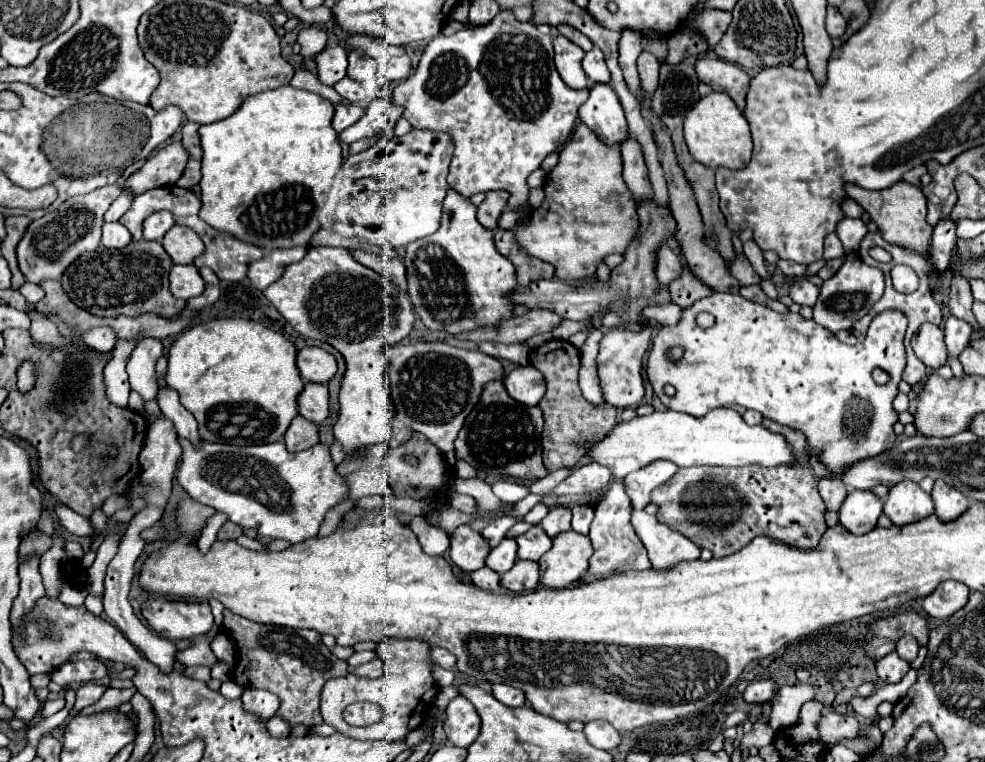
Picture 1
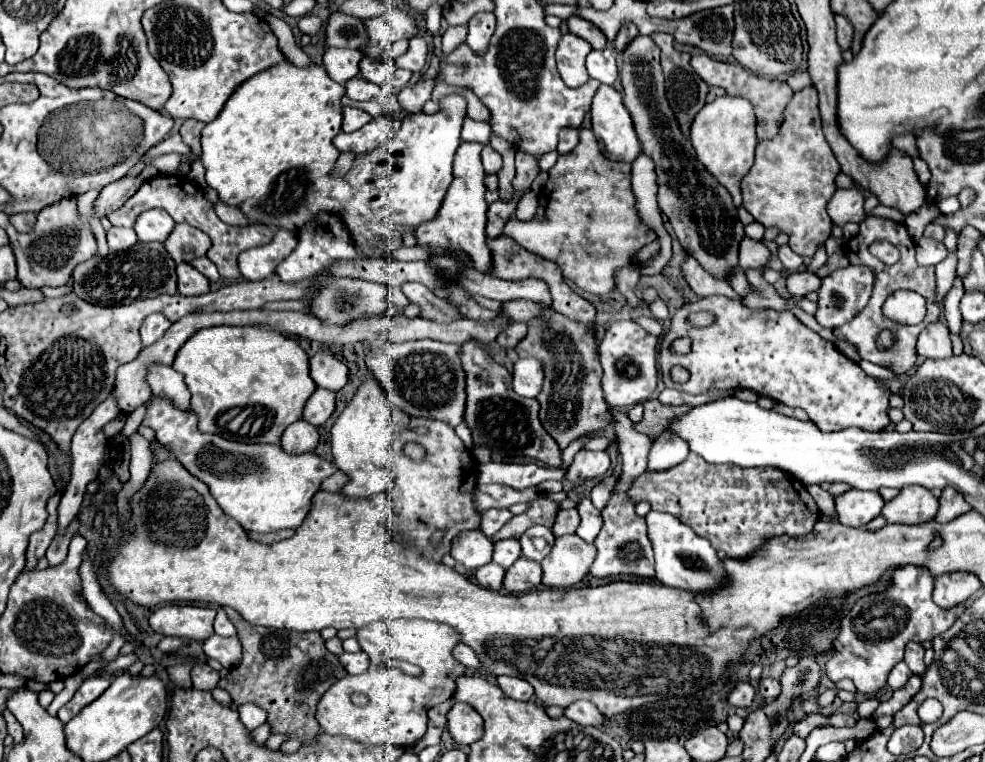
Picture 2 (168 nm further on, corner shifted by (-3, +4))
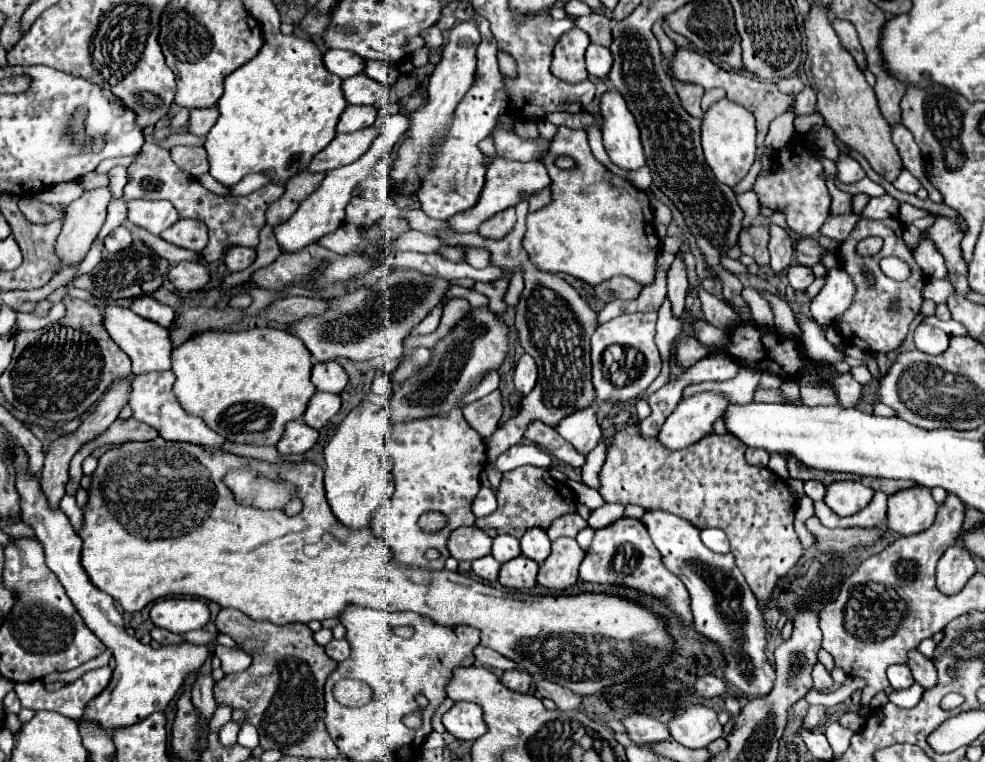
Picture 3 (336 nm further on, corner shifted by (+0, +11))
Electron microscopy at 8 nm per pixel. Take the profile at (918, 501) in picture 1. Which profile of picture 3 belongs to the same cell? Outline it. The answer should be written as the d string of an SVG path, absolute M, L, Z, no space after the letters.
M915 485L889 495L887 525L897 535L913 535L925 531L935 521L937 503L927 487Z

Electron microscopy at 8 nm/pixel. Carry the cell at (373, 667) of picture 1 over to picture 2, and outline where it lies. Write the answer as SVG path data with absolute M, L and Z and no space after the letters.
M342 652L338 658L348 674L362 674L368 670L368 656L364 652L356 652L356 654Z

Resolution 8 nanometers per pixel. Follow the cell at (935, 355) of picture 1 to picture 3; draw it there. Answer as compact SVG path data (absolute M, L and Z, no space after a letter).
M919 325L915 329L915 345L919 351L927 351L929 355L939 355L949 345L949 335L931 325Z

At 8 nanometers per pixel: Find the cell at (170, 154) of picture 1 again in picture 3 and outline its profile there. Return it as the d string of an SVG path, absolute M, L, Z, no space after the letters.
M97 187L85 191L79 199L65 207L63 229L57 237L57 255L63 259L63 267L81 261L95 237L99 235L105 217L107 205L113 199L109 187Z

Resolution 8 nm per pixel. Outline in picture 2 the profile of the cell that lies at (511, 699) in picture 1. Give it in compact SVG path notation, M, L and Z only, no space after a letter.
M498 676L498 686L506 692L506 696L510 696L514 700L530 700L534 694L534 688L522 678Z

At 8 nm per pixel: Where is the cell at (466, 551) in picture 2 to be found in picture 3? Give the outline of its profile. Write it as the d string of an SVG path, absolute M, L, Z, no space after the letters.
M459 527L449 535L447 549L457 561L475 561L491 553L491 537L477 527Z

